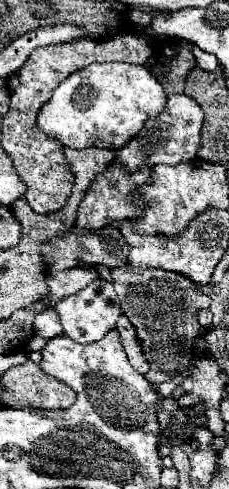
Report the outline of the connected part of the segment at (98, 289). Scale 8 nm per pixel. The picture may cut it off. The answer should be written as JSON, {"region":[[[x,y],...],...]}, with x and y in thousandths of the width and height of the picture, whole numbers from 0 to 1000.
{"region":[[[445,569],[410,573],[349,597],[288,605],[279,613],[253,613],[236,622],[236,634],[262,646],[279,687],[314,691],[341,703],[402,703],[402,699],[454,691],[480,675],[507,671],[507,658],[524,650],[524,626],[515,626],[515,605],[498,597],[498,585]]]}

